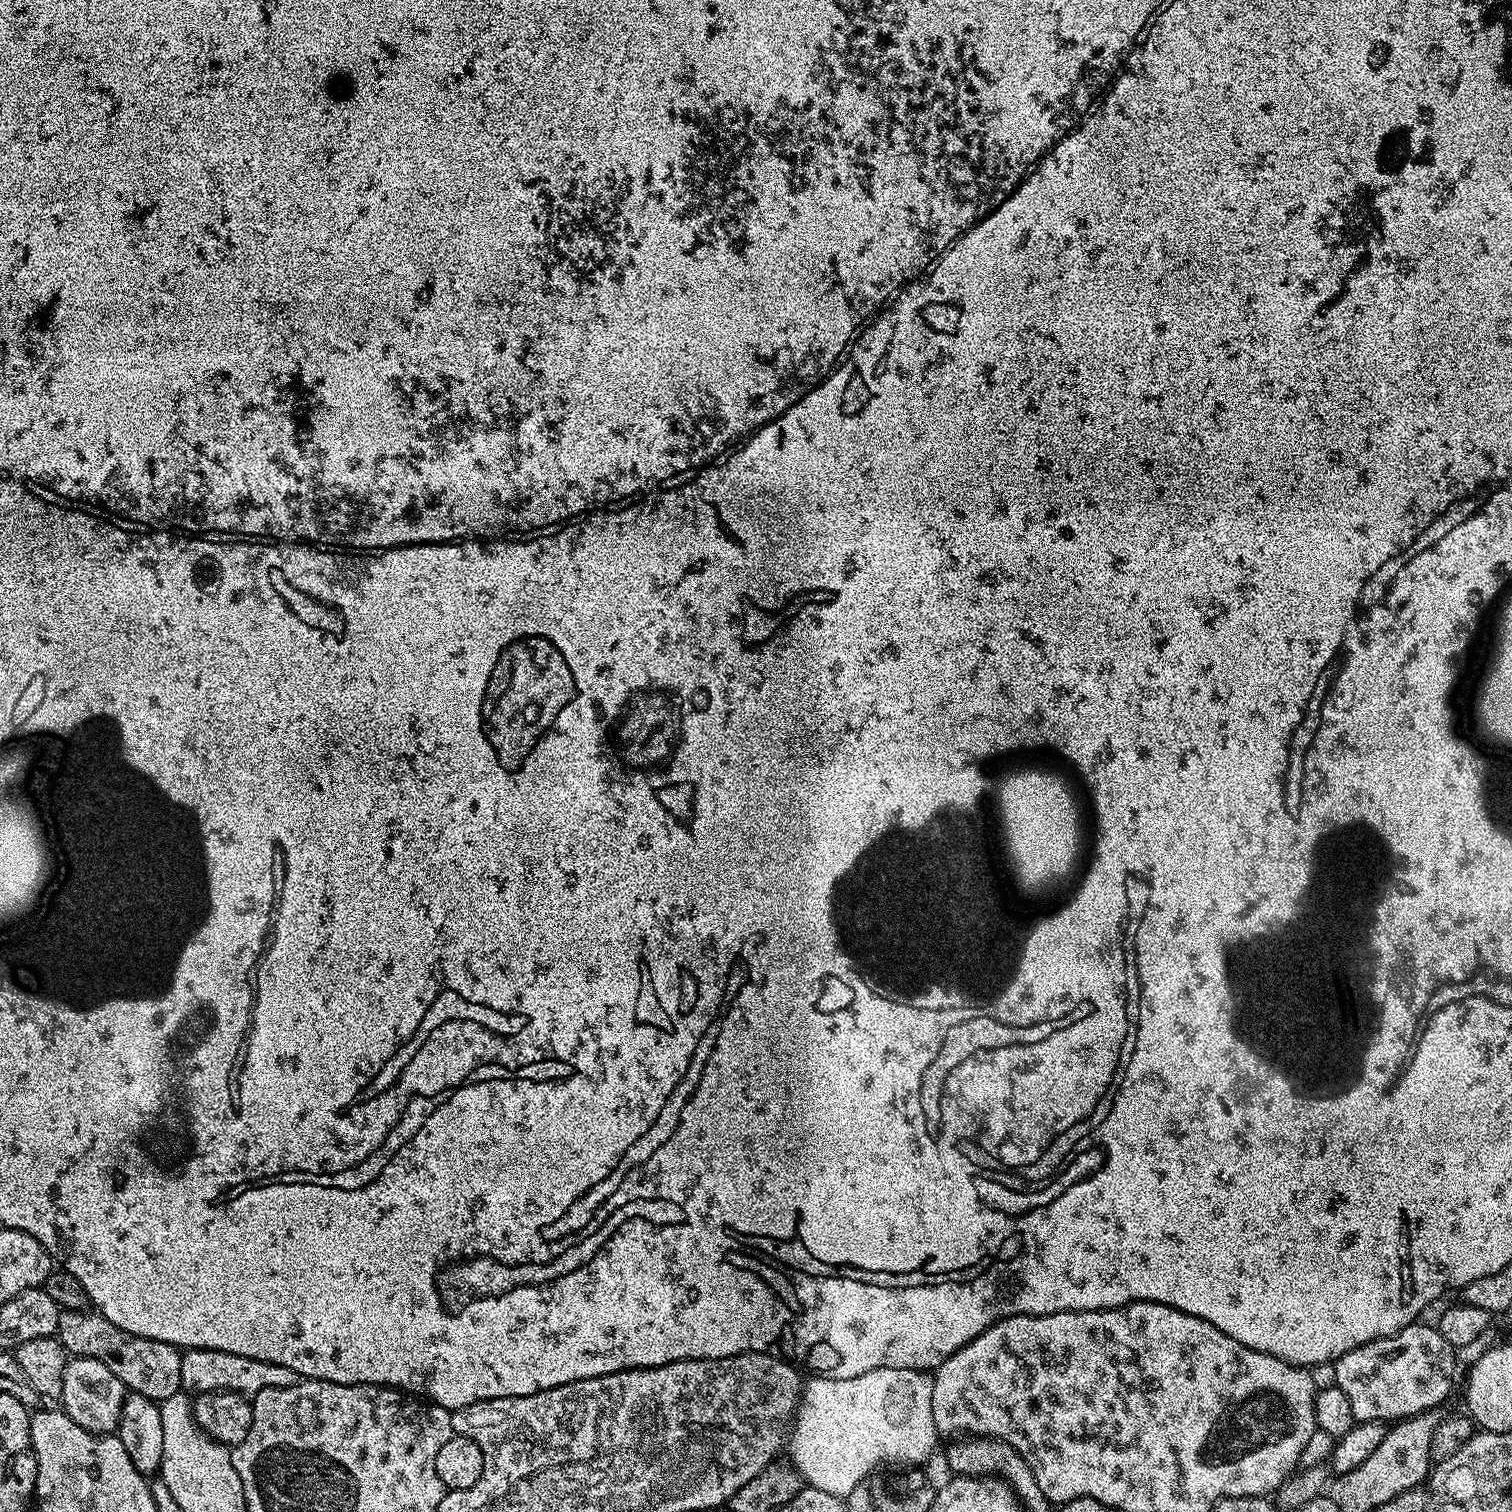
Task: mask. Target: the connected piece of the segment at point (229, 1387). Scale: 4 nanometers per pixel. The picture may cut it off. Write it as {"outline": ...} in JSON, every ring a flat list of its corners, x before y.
{"outline":[[209,1348,187,1349,182,1354,181,1389,189,1394,200,1395,208,1392,239,1392,249,1398,267,1388,294,1386,301,1376,286,1366,262,1362,258,1358,246,1358,242,1354,230,1354]]}

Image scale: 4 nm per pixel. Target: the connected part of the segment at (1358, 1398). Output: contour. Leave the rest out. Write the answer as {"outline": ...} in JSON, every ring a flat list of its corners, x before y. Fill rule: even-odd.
{"outline":[[1417,1322,1406,1326,1392,1336,1383,1336,1366,1342,1335,1361,1336,1387,1350,1398,1354,1418,1358,1422,1399,1422,1409,1416,1420,1416,1423,1412,1439,1409,1439,1404,1452,1392,1452,1379,1456,1376,1457,1353,1442,1338,1442,1334,1431,1323]]}

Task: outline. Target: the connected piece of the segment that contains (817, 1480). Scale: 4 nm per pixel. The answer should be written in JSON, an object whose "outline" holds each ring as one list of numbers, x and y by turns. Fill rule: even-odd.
{"outline":[[879,1368,870,1370,870,1374,858,1374,858,1378,826,1378,825,1376,813,1375,812,1381,805,1383,800,1397,800,1407,794,1416,796,1429,790,1432,790,1443,787,1445,786,1452,789,1452,790,1463,797,1472,800,1473,801,1481,805,1485,826,1490,826,1494,846,1498,862,1478,866,1478,871,1472,883,1469,885,1466,924,1466,924,1463,932,1456,932,1451,936,1448,938,1433,934,1426,934,1386,932,1376,926,1372,918,1370,898,1370,897,1368]]}

